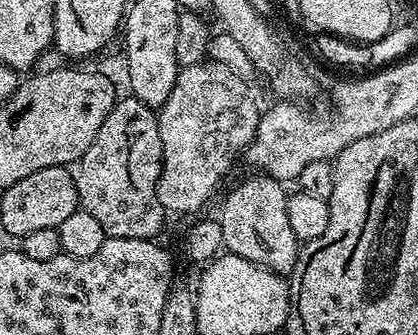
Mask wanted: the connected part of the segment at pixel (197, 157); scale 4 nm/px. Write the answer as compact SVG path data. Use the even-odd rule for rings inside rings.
M212 59L181 67L170 98L158 110L162 170L156 189L158 202L168 214L198 211L215 194L236 155L241 155L256 136L261 105L256 105L247 82L230 65Z

